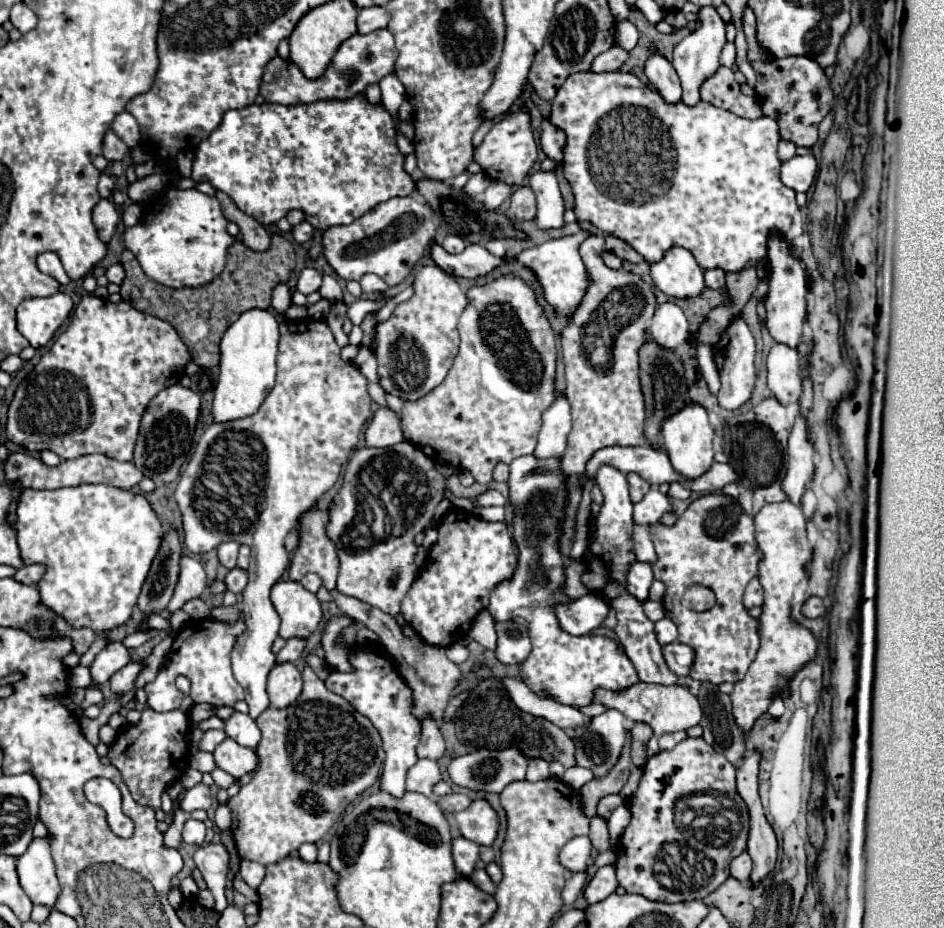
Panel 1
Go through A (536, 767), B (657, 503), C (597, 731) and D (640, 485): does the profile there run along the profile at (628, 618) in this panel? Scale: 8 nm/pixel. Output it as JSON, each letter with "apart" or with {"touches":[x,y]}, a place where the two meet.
{"A":"apart","B":{"touches":[631,515]},"C":"apart","D":{"touches":[628,489]}}

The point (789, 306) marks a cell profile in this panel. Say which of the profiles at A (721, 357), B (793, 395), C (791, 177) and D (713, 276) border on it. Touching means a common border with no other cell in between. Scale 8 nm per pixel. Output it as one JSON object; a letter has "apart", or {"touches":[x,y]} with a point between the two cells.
{"A":"apart","B":{"touches":[786,344]},"C":"apart","D":"apart"}

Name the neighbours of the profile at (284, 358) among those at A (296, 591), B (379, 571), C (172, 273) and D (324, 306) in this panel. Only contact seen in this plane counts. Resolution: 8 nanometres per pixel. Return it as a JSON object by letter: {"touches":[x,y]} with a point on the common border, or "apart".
{"A":{"touches":[275,607]},"B":{"touches":[346,462]},"C":"apart","D":{"touches":[315,320]}}

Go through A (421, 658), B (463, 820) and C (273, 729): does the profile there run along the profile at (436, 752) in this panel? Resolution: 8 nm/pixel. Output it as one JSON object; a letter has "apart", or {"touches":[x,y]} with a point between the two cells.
{"A":{"touches":[431,716]},"B":"apart","C":"apart"}

